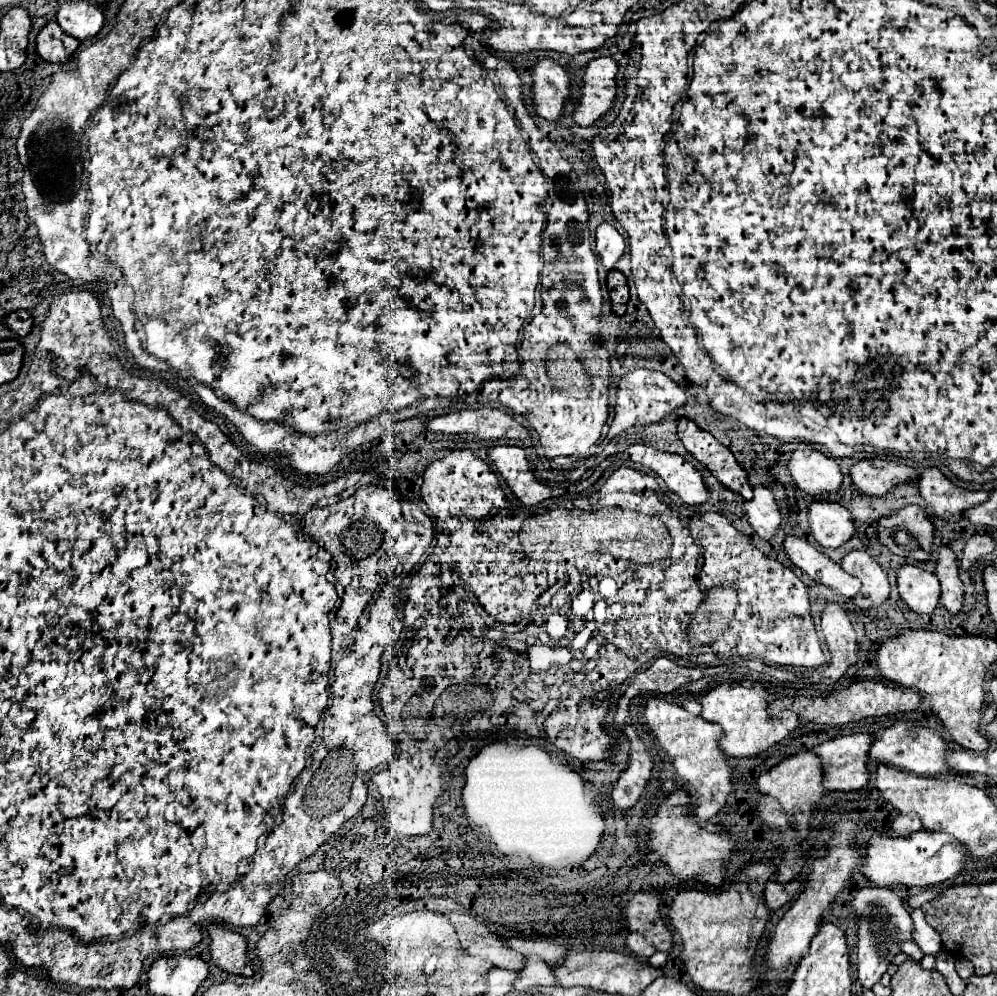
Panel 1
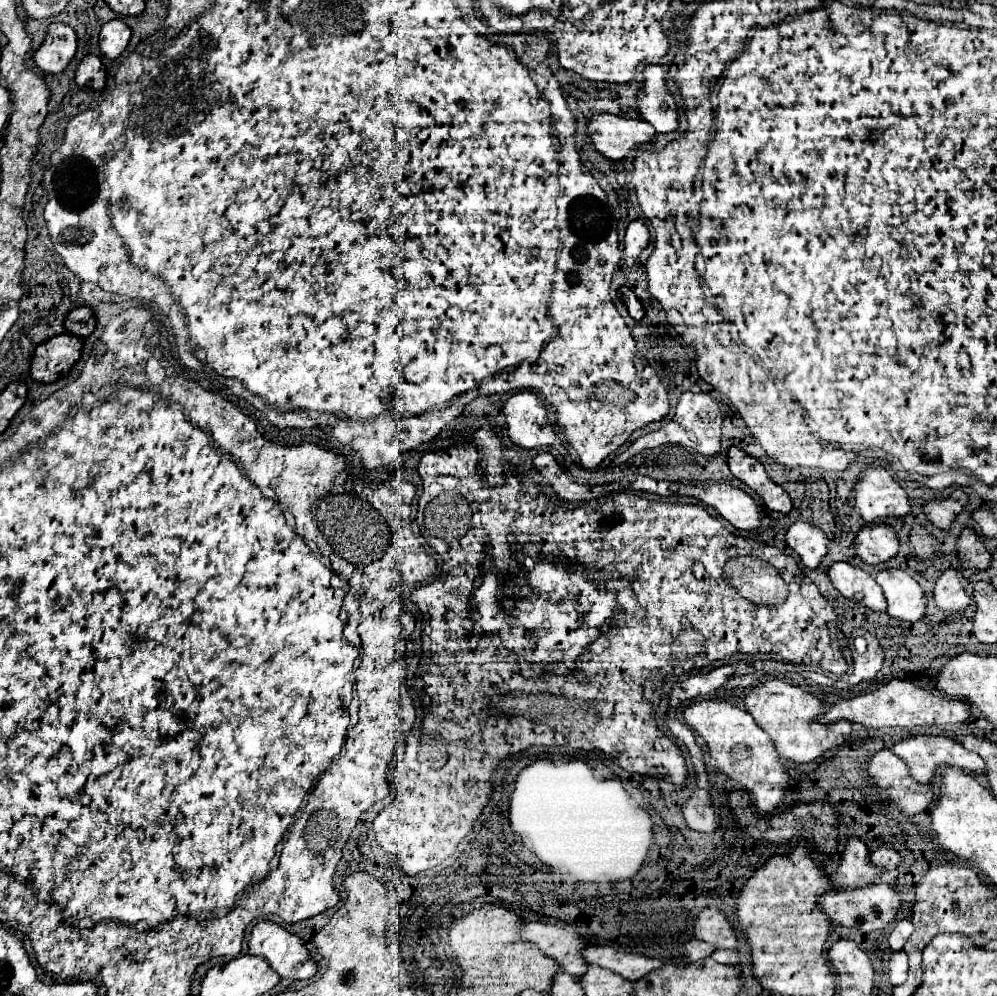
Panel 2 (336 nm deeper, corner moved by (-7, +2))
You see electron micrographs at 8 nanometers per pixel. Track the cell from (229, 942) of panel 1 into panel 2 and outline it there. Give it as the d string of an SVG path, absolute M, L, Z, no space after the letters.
M257 922L249 938L249 954L263 956L281 978L307 980L319 970L305 942L275 922Z

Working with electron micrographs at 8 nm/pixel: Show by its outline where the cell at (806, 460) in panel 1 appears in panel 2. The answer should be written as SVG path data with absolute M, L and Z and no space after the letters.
M877 466L863 470L863 478L857 480L855 504L867 522L905 518L911 514L911 500L907 492L885 468Z

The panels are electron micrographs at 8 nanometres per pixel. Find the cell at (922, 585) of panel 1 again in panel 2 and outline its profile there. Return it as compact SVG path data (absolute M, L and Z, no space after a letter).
M945 570L935 584L935 604L945 612L961 612L971 600L961 586L961 576L957 570Z

